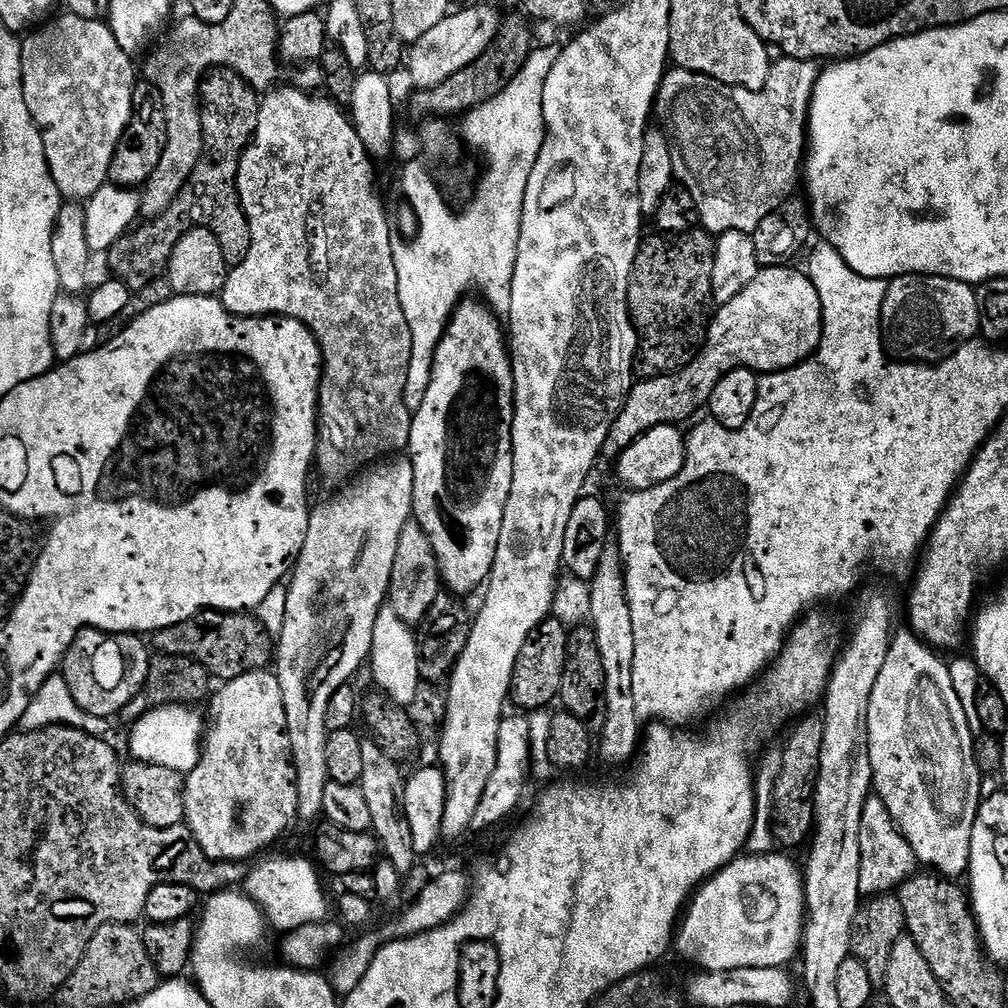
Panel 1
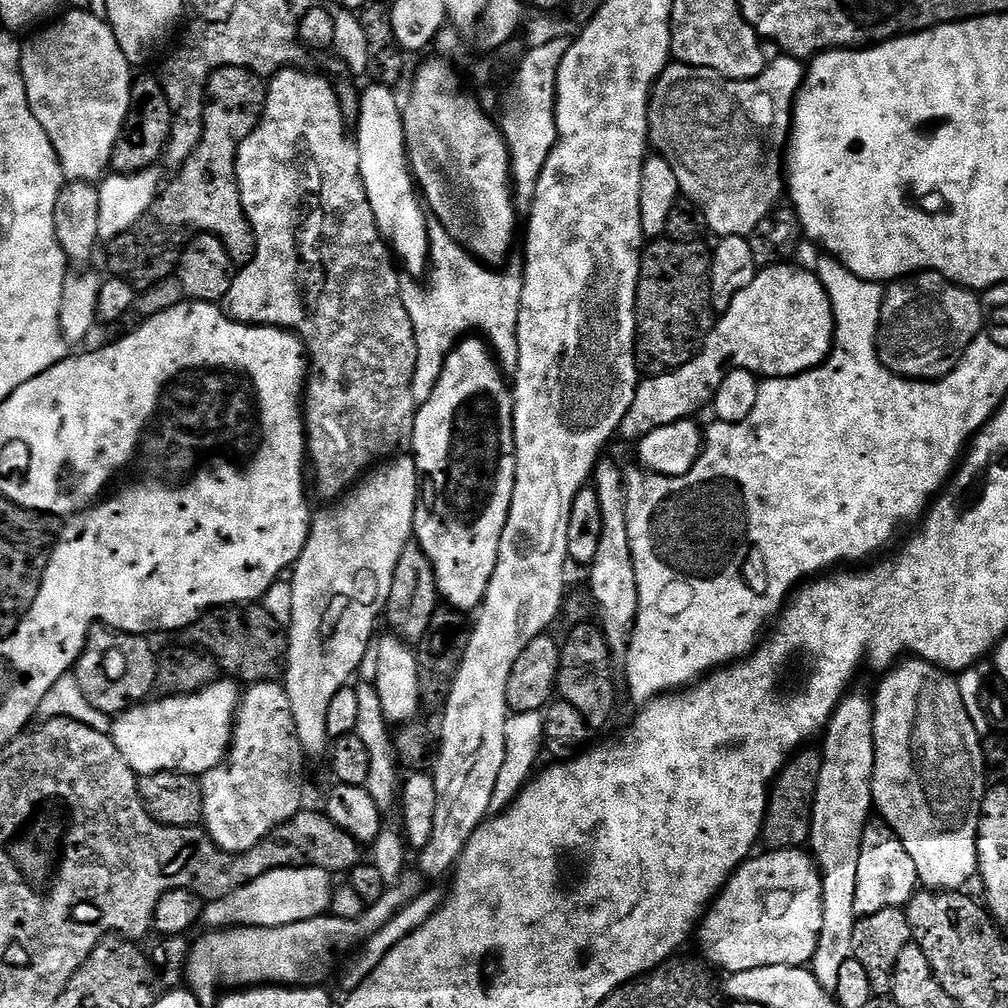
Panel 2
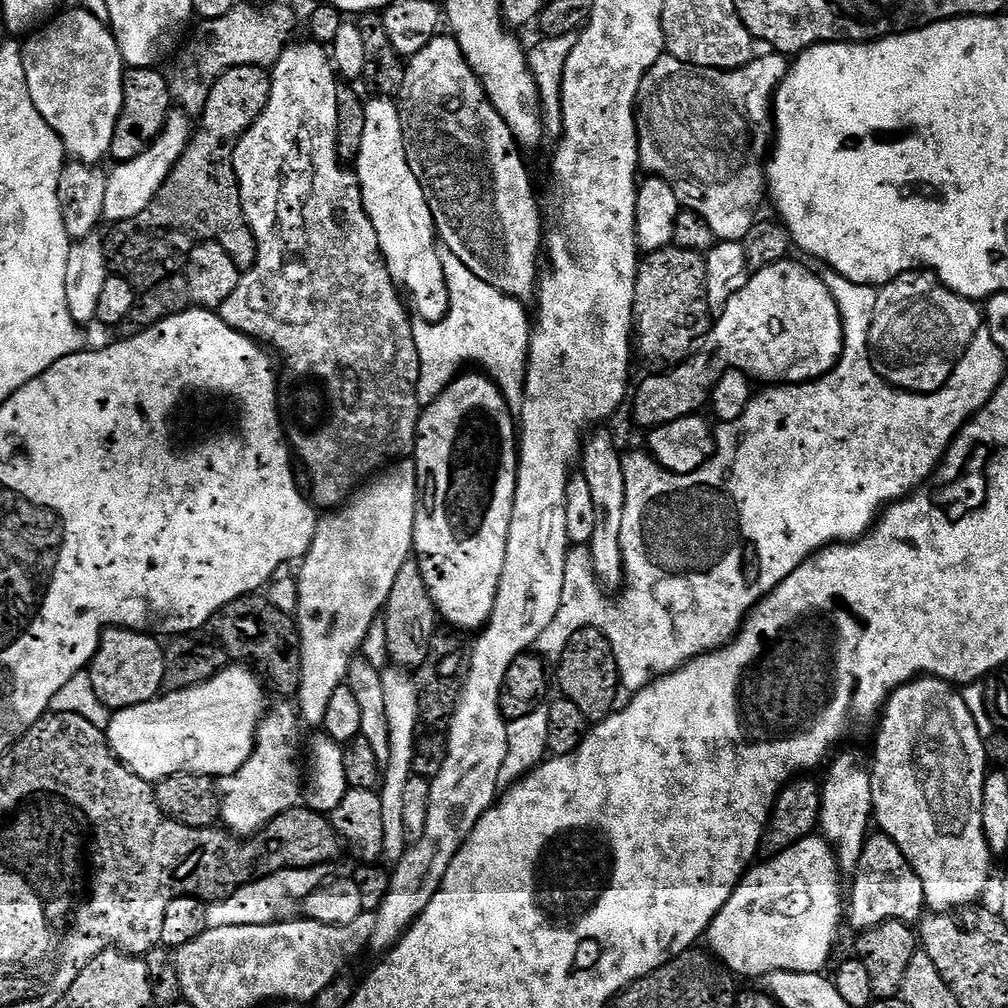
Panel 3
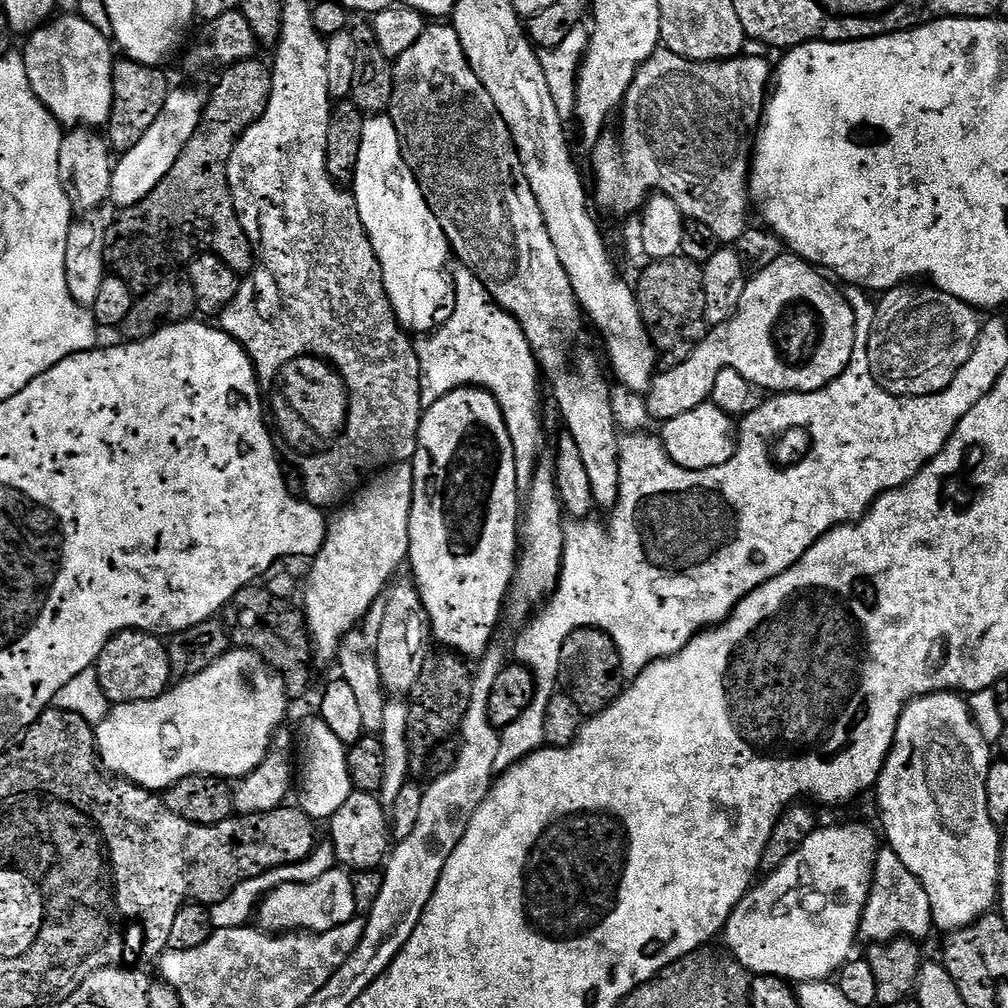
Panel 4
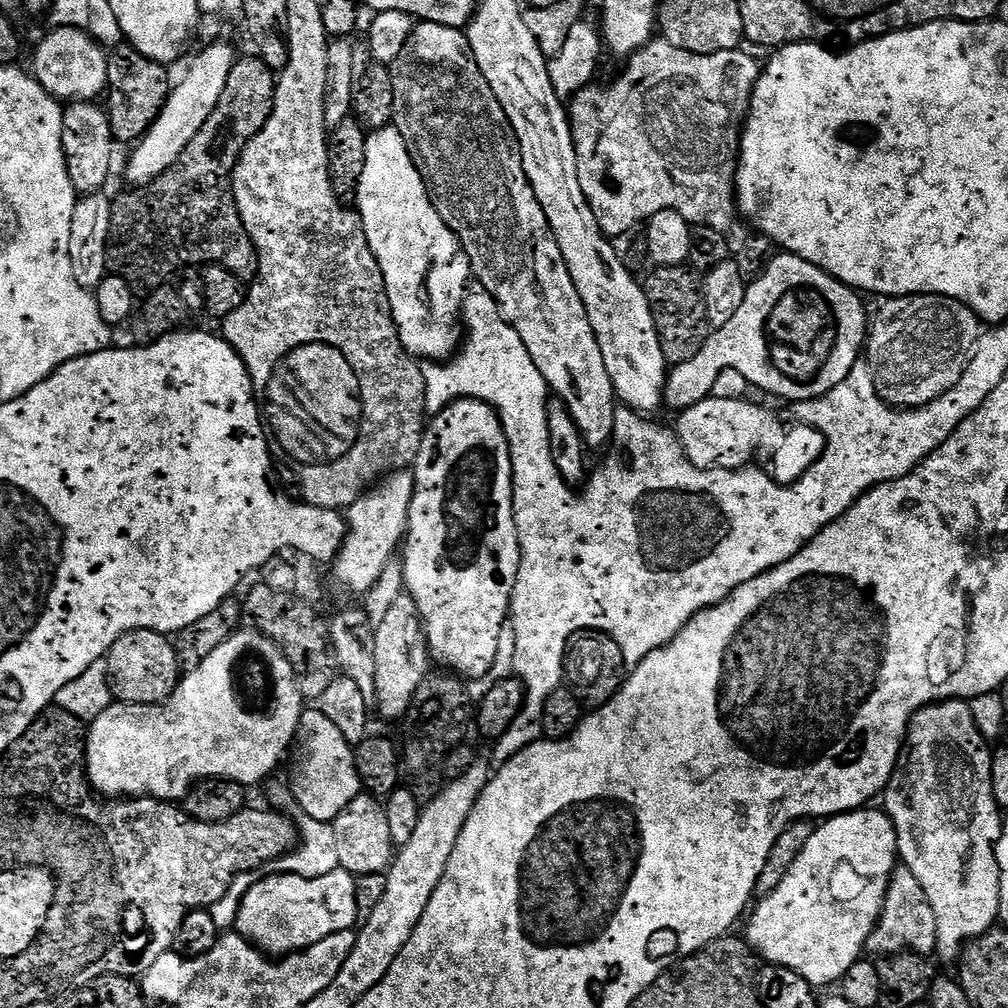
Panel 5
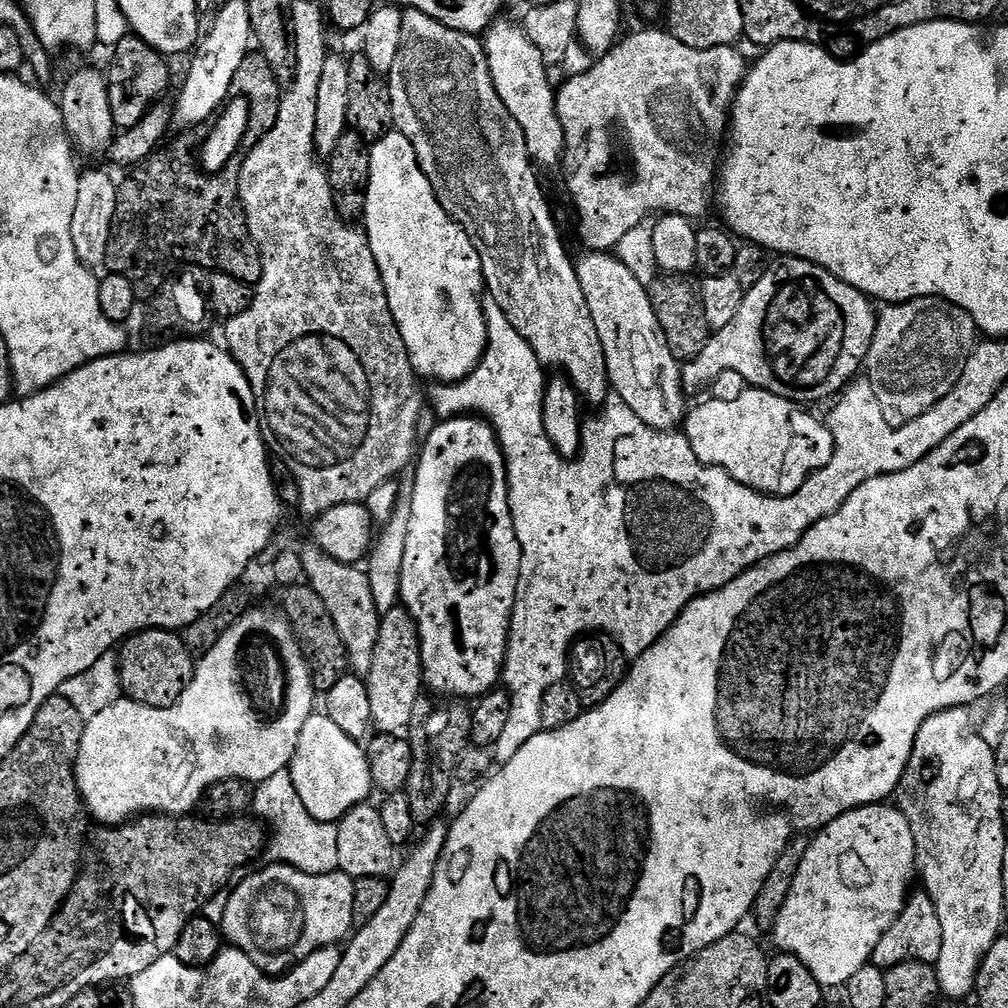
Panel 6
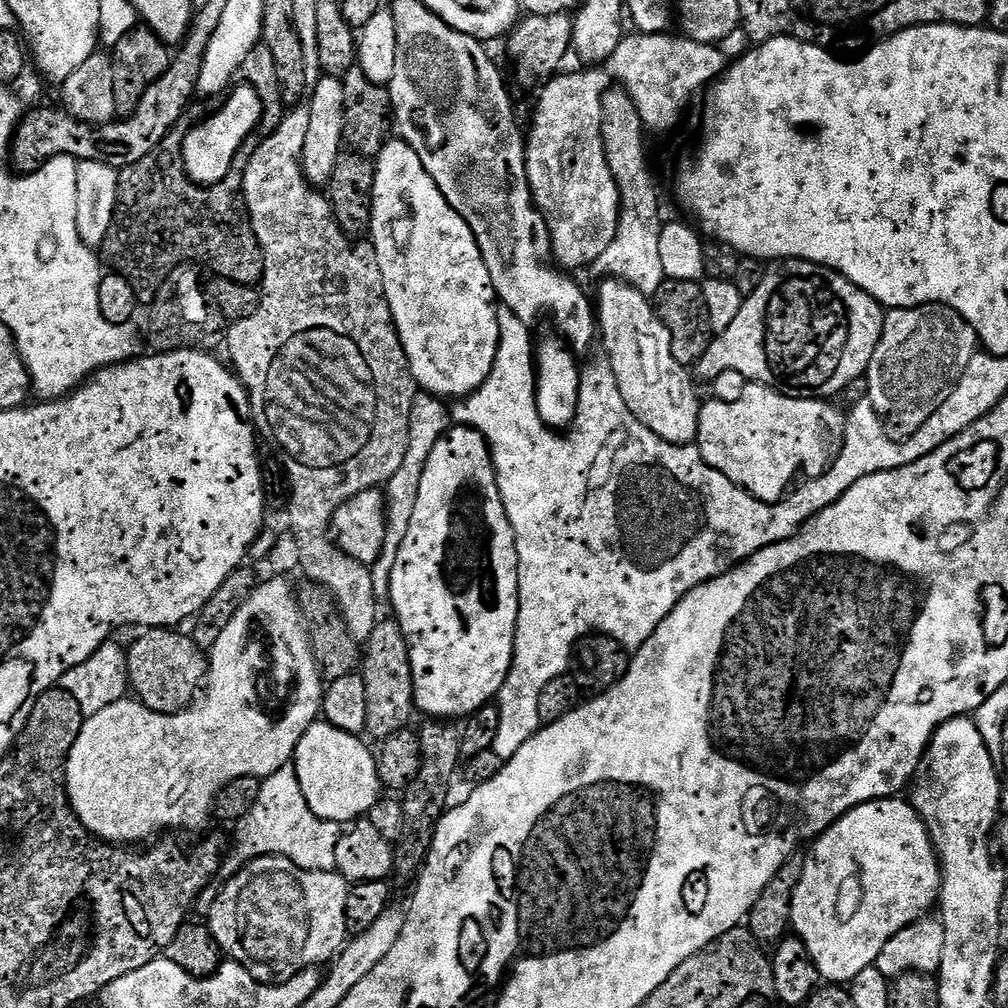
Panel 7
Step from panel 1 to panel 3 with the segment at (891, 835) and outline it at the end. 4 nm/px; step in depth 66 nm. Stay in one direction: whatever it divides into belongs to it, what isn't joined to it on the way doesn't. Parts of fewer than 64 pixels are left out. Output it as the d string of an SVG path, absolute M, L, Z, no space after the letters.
M877 831L864 842L862 858L855 869L856 881L850 884L850 903L846 916L856 930L873 928L887 920L900 920L915 925L925 915L922 878L912 869L912 863L898 850L898 846L886 833Z

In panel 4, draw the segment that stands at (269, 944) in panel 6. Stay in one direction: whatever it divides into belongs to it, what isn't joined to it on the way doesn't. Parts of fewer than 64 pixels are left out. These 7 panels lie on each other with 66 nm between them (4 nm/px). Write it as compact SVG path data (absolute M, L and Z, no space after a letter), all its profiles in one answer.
M339 867L305 884L279 885L264 896L258 907L259 927L269 934L299 931L319 934L342 926L357 916L351 875Z

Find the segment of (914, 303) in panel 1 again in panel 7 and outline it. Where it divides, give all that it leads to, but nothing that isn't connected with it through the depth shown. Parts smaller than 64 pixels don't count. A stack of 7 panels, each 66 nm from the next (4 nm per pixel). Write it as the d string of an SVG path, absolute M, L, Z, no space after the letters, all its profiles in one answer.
M923 304L917 308L891 309L884 317L882 338L866 373L866 398L884 423L884 433L891 440L905 440L918 434L926 426L926 418L950 398L958 378L962 378L977 351L976 332L950 306Z

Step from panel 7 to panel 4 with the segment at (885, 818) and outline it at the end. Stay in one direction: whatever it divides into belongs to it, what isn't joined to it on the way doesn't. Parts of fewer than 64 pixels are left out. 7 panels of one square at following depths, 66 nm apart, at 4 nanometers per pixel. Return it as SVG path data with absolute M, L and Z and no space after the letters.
M844 824L841 828L817 827L795 854L782 862L782 866L749 888L742 902L738 902L730 914L722 933L722 940L728 943L727 951L743 968L756 976L777 976L789 982L827 981L839 973L853 955L852 947L858 944L864 907L872 892L876 854L882 847L881 837L873 828L864 824Z

